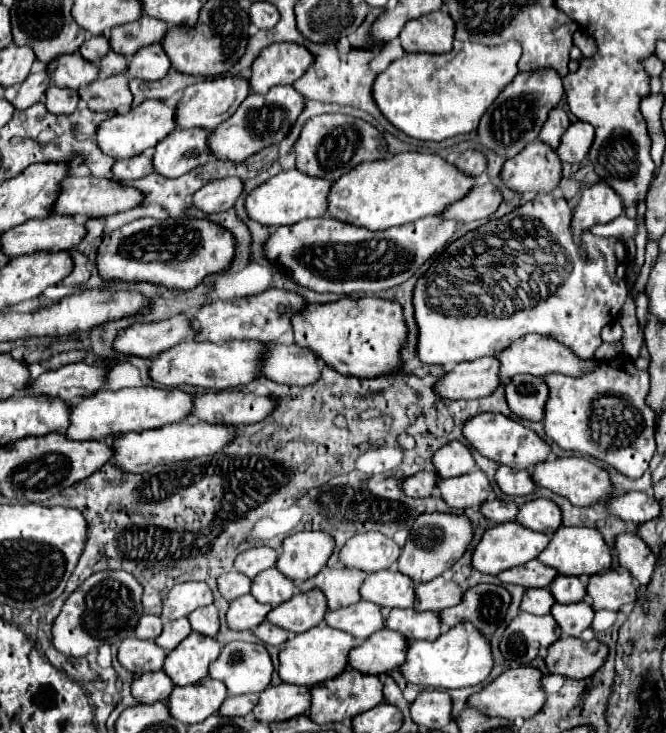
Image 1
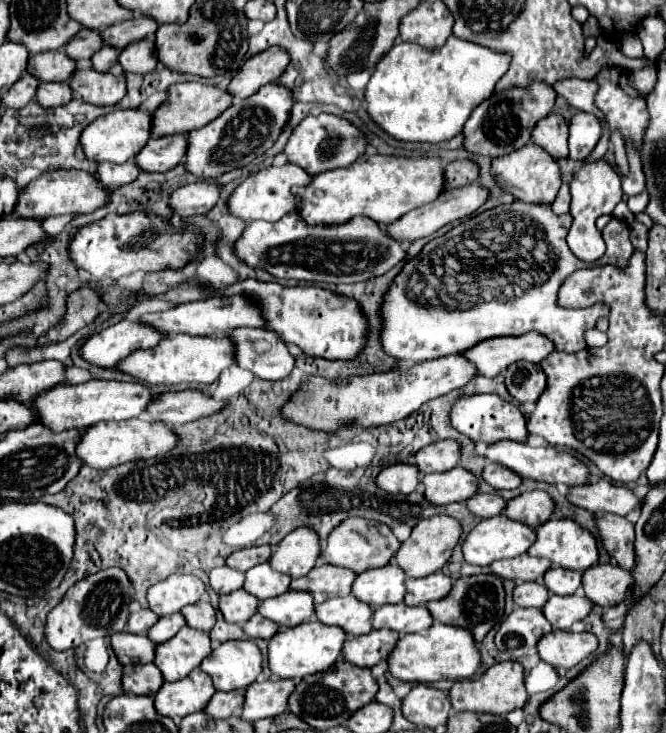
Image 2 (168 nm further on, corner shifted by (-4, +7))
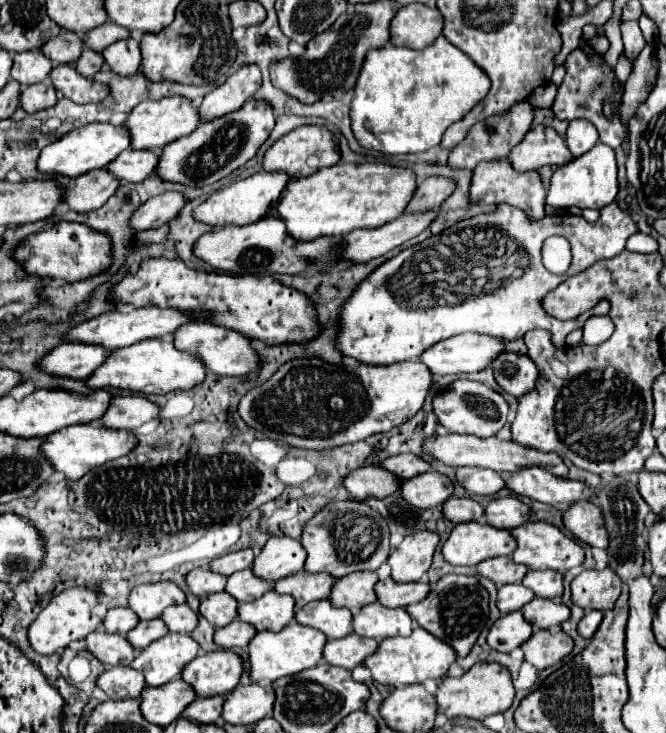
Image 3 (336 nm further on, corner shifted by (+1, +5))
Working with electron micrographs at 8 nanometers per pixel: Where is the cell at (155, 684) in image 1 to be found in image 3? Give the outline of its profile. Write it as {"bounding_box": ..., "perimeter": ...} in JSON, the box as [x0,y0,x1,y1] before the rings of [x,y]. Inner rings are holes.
{"bounding_box":[98,666,146,700],"perimeter":[[[116,666],[106,670],[98,686],[112,698],[112,700],[124,700],[124,698],[138,698],[146,686],[144,676],[130,668],[130,666]]]}

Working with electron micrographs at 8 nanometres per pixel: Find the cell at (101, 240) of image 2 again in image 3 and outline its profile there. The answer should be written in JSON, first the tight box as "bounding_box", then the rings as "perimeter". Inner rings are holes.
{"bounding_box":[14,222,112,282],"perimeter":[[[58,222],[48,230],[32,234],[16,248],[14,256],[28,274],[38,274],[42,278],[58,278],[66,282],[92,278],[112,266],[112,246],[108,238],[104,238],[104,234],[96,234],[96,230],[92,230],[90,226],[78,222]]]}

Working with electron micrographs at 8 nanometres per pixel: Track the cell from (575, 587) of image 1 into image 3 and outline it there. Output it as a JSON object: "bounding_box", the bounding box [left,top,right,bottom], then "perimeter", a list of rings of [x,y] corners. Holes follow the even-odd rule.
{"bounding_box":[522,570,564,600],"perimeter":[[[528,570],[522,584],[540,598],[562,600],[564,578],[562,578],[562,574],[558,574],[554,570]]]}

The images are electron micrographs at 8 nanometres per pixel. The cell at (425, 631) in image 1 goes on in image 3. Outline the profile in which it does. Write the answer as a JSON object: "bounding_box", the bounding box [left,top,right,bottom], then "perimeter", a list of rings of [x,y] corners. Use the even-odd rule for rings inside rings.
{"bounding_box":[354,602,412,638],"perimeter":[[[378,602],[364,606],[354,616],[354,632],[368,638],[388,638],[388,636],[408,636],[412,632],[412,618],[404,608],[386,608]]]}

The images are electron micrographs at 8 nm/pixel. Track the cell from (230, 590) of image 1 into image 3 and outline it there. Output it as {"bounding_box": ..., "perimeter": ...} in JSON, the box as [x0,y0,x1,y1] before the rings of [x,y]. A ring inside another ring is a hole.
{"bounding_box":[186,568,226,598],"perimeter":[[[194,568],[194,570],[186,576],[186,582],[188,582],[190,590],[192,590],[196,596],[204,598],[204,596],[208,596],[208,594],[212,594],[212,592],[222,592],[224,586],[226,586],[226,576],[216,574],[216,572],[212,572],[212,570],[208,570],[208,568]]]}

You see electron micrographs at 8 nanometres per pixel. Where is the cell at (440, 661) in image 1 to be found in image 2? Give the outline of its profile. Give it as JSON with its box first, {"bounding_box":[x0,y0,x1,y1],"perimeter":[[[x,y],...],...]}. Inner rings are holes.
{"bounding_box":[387,622,481,684],"perimeter":[[[433,622],[431,628],[425,632],[401,636],[387,656],[387,670],[391,676],[403,680],[403,682],[419,682],[419,684],[431,684],[437,680],[463,680],[471,678],[481,664],[477,644],[465,628],[453,628],[445,624]]]}

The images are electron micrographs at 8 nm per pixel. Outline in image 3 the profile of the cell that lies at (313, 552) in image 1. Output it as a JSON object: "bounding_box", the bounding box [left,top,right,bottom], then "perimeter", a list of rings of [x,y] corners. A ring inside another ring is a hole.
{"bounding_box":[252,536,306,580],"perimeter":[[[274,536],[266,542],[260,556],[254,560],[252,572],[264,580],[280,580],[292,576],[304,568],[306,550],[300,540],[288,536]]]}

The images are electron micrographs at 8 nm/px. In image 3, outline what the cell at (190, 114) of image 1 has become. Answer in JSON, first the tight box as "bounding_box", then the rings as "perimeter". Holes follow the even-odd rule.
{"bounding_box":[126,96,200,150],"perimeter":[[[168,96],[162,100],[144,100],[130,112],[130,116],[126,120],[126,128],[130,130],[130,136],[132,136],[132,148],[136,148],[136,150],[138,148],[160,150],[168,142],[196,130],[198,124],[200,124],[198,106],[190,98],[184,98],[184,96]]]}

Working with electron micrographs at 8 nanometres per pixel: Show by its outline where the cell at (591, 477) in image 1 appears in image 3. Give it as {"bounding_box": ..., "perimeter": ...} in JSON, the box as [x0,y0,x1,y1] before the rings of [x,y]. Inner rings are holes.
{"bounding_box":[424,434,568,476],"perimeter":[[[448,434],[448,436],[434,436],[430,440],[426,440],[424,448],[438,460],[442,460],[444,464],[452,466],[458,464],[456,468],[460,468],[460,464],[508,464],[508,466],[484,466],[496,472],[512,472],[512,470],[520,470],[520,466],[544,466],[544,470],[548,470],[554,476],[568,476],[568,466],[562,462],[562,458],[554,452],[540,452],[540,450],[532,450],[528,446],[520,446],[518,442],[512,440],[500,440],[500,438],[478,438],[478,436],[458,436],[458,434]]]}

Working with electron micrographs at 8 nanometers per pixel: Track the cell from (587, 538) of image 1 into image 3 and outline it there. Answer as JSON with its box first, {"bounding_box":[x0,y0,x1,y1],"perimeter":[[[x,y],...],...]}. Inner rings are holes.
{"bounding_box":[512,520,584,572],"perimeter":[[[540,520],[526,522],[524,526],[514,528],[512,530],[512,536],[518,542],[518,548],[514,550],[512,560],[518,562],[518,564],[526,564],[532,570],[550,568],[550,570],[556,570],[556,572],[564,572],[564,570],[570,570],[570,568],[578,568],[584,562],[584,550],[582,550],[582,546],[574,538],[566,536],[554,524],[540,522]]]}

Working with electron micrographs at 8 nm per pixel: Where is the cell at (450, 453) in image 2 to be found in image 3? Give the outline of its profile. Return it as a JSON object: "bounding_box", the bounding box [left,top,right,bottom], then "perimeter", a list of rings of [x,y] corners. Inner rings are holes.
{"bounding_box":[380,454,430,480],"perimeter":[[[398,454],[398,456],[390,456],[388,460],[380,462],[382,468],[394,472],[398,478],[402,480],[408,480],[408,478],[414,478],[418,474],[424,474],[430,470],[430,464],[418,456],[418,454]]]}

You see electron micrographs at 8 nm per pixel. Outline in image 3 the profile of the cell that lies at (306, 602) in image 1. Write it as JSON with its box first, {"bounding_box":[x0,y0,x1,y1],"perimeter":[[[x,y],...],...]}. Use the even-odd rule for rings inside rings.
{"bounding_box":[238,592,294,632],"perimeter":[[[266,592],[254,602],[240,604],[238,618],[252,624],[256,630],[278,632],[290,620],[294,620],[294,598],[282,596],[278,592]]]}

